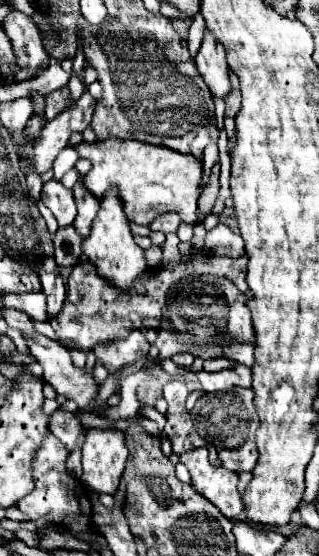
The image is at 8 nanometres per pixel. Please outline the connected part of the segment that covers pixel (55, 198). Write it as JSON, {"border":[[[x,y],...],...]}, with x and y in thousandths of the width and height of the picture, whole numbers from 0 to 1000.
{"border":[[[157,322],[132,336],[132,362],[182,394],[182,405],[226,405],[238,390],[238,365],[226,354],[226,340],[207,340],[182,322]]]}

